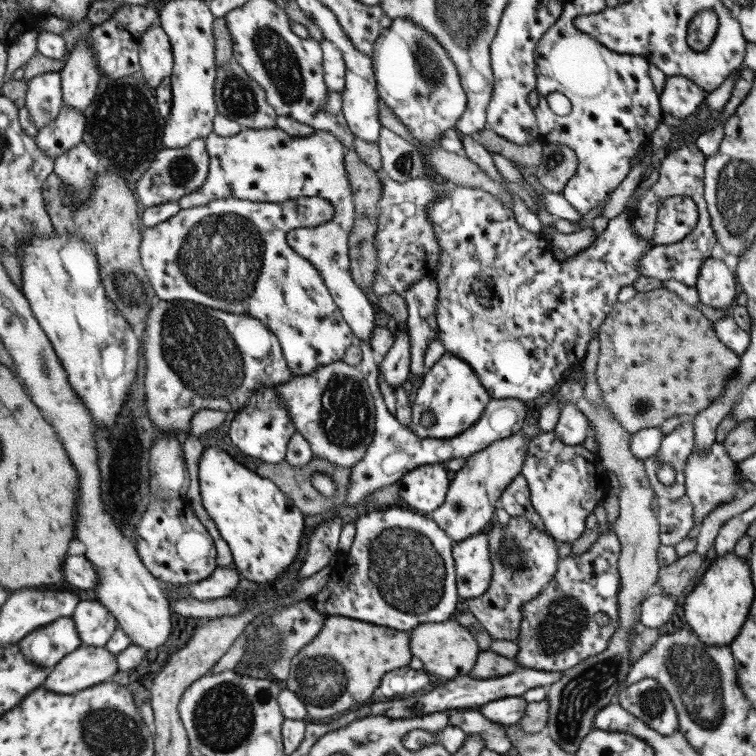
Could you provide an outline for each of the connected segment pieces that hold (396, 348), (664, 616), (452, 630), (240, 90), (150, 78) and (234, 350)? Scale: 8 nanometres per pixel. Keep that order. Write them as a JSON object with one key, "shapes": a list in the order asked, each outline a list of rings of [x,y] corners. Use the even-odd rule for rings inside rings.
{"shapes":[[[[407,330],[394,331],[395,341],[390,350],[378,359],[379,370],[386,382],[395,388],[411,379],[411,344]]],[[[652,591],[644,599],[640,606],[640,623],[645,628],[666,630],[670,627],[671,617],[676,610],[676,599],[666,593]]],[[[450,619],[440,623],[420,624],[410,632],[409,637],[410,650],[414,654],[413,657],[423,662],[423,670],[448,679],[468,675],[481,651],[474,636],[464,626]]],[[[234,58],[228,64],[220,66],[216,70],[215,103],[217,111],[227,119],[238,122],[243,129],[269,129],[276,127],[279,117],[274,108],[268,104],[264,90],[240,68],[240,64]]],[[[159,24],[150,26],[139,41],[139,66],[146,84],[154,90],[172,75],[172,46]]],[[[156,300],[140,338],[146,360],[146,396],[149,417],[164,433],[186,435],[192,415],[202,408],[236,413],[261,387],[293,380],[277,336],[257,318],[213,309],[190,301]]]]}

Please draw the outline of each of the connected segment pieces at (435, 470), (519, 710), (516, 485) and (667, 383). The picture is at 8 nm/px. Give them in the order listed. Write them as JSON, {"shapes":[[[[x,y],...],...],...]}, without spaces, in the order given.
{"shapes":[[[[442,463],[423,464],[407,472],[399,481],[402,506],[427,515],[437,510],[450,487],[449,473]]],[[[507,696],[491,700],[477,707],[486,720],[499,724],[516,725],[524,716],[528,702],[523,697]]],[[[522,473],[518,474],[512,483],[506,487],[506,491],[499,498],[499,506],[504,509],[512,518],[526,518],[530,522],[530,526],[535,529],[542,529],[543,525],[540,521],[536,510],[534,510],[530,502],[530,490],[526,477]]],[[[664,286],[649,290],[648,292],[636,293],[633,298],[624,303],[618,301],[612,307],[612,310],[608,313],[604,322],[600,325],[597,339],[598,342],[600,342],[598,346],[601,349],[595,370],[595,377],[597,378],[597,383],[602,391],[602,400],[606,401],[608,408],[620,421],[623,428],[631,433],[638,432],[643,428],[660,427],[665,420],[668,420],[673,416],[685,415],[688,417],[690,416],[690,418],[696,416],[701,410],[712,405],[715,398],[721,397],[727,380],[737,375],[737,366],[741,361],[738,354],[722,344],[716,331],[713,329],[713,323],[706,319],[706,316],[702,314],[702,311],[698,310],[697,307],[684,302],[676,293]]]]}

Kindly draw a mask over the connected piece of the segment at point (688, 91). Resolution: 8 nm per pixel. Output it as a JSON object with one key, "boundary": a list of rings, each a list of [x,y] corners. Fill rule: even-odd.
{"boundary":[[[674,76],[667,78],[664,91],[659,97],[664,113],[684,119],[697,112],[707,92],[682,76]]]}

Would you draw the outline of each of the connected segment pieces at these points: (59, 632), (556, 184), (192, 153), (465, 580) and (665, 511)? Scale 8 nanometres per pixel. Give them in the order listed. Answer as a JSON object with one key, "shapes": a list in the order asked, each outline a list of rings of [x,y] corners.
{"shapes":[[[[63,617],[30,632],[18,646],[28,662],[51,668],[83,645],[72,618]]],[[[543,142],[542,159],[534,172],[546,191],[560,194],[576,172],[577,164],[576,153],[568,146]]],[[[197,139],[190,142],[186,148],[162,150],[138,180],[136,192],[145,207],[174,202],[198,190],[204,184],[208,173],[209,156],[205,148],[205,140]]],[[[474,534],[460,542],[453,541],[453,560],[457,595],[476,598],[486,592],[492,578],[490,542],[486,534]]],[[[661,500],[658,510],[658,530],[661,546],[674,547],[694,529],[694,505],[682,500]]]]}

